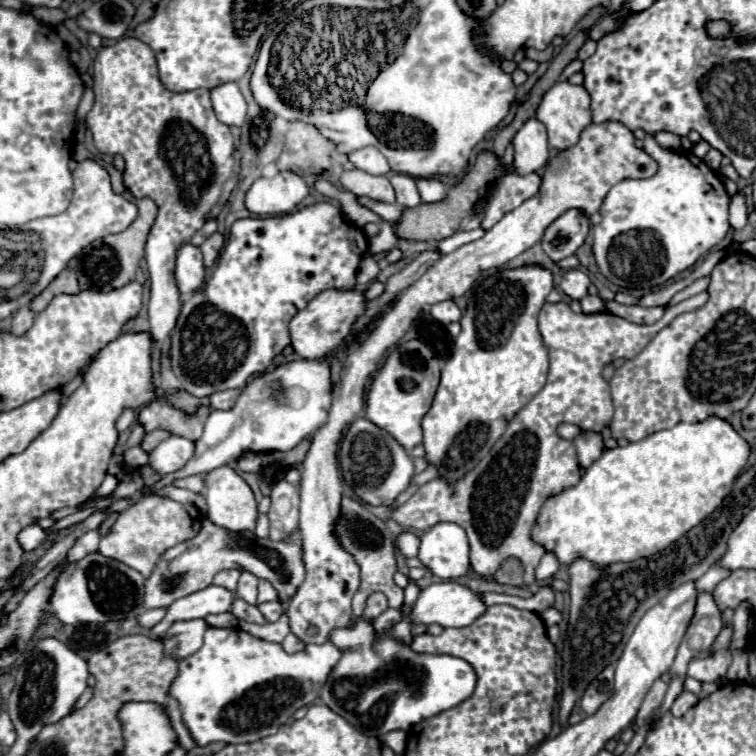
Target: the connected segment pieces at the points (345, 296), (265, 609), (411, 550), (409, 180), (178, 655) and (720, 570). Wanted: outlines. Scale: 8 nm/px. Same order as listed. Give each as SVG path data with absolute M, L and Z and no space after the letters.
M336 289L322 291L288 323L290 345L294 353L304 359L318 359L334 351L350 335L352 325L356 317L364 313L364 307L366 307L364 295L358 291L336 291Z
M268 601L268 603L260 603L258 605L260 613L264 615L266 621L278 621L282 615L282 603L280 601Z
M402 533L398 537L396 545L398 545L398 549L402 551L404 557L416 557L418 555L418 547L420 547L420 539L414 533Z
M394 173L390 177L392 181L392 187L396 191L396 203L400 207L416 207L420 205L420 195L418 195L418 189L416 189L416 181L414 177L410 175L402 175L402 173Z
M192 619L192 621L176 621L164 641L164 651L166 655L174 657L174 659L184 659L192 653L196 653L196 649L200 649L202 645L202 637L204 631L208 629L208 623L204 619Z
M712 567L712 569L708 569L708 573L704 573L700 579L696 579L694 581L694 585L696 585L696 589L700 591L700 589L708 589L708 593L724 579L724 577L728 577L730 575L730 571L728 569L724 569L724 567Z

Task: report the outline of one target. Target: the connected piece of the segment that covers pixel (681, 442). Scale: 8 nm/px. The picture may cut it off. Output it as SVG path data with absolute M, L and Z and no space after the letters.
M708 417L698 423L678 423L638 443L608 449L586 469L578 485L544 503L532 537L536 543L544 545L546 551L554 551L562 565L568 565L576 557L584 557L598 567L650 557L702 523L724 501L732 491L734 479L746 465L748 455L748 441L720 417Z

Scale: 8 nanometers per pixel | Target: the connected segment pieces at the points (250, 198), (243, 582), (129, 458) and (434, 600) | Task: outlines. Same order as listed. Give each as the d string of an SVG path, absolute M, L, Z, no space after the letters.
M282 171L272 179L258 179L246 193L246 207L256 215L282 215L294 211L308 195L308 185L296 173Z
M244 571L244 573L240 575L238 587L236 587L236 595L238 595L240 599L244 599L246 603L256 605L256 587L258 587L258 579L256 579L252 573Z
M140 445L126 449L126 451L122 453L122 457L124 457L124 467L128 467L128 469L130 469L130 467L132 467L132 469L144 467L144 465L148 463L148 453L146 453Z
M444 581L420 593L410 619L424 625L440 623L442 627L466 627L482 617L486 609L476 591L454 581Z

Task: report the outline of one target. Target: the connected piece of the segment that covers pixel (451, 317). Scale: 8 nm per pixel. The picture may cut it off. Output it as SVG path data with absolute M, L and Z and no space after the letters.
M442 301L442 303L436 303L430 307L430 315L440 321L442 325L448 325L452 321L460 321L462 317L462 311L456 307L454 301Z

